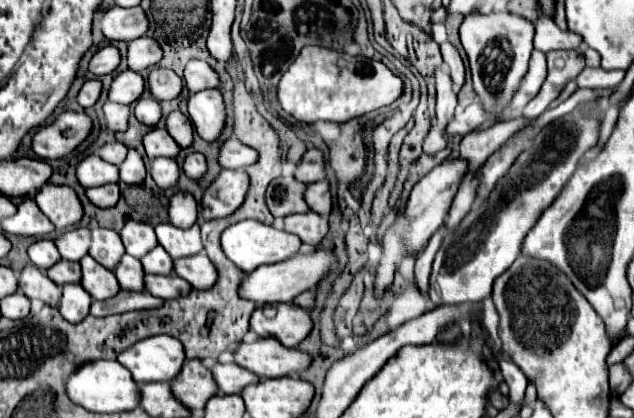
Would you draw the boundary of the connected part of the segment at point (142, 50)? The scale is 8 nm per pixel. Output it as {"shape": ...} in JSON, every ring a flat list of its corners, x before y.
{"shape":[[139,37,129,41,129,51,127,51,127,61,131,71,143,71,155,67,163,59,163,49,161,45,151,39,151,37]]}

